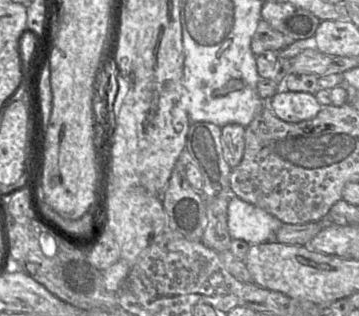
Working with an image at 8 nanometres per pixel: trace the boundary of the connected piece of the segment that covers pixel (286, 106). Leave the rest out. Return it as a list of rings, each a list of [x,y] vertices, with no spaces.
[[[283,87],[268,101],[268,105],[279,119],[291,123],[312,119],[323,107],[315,94],[289,91]]]

